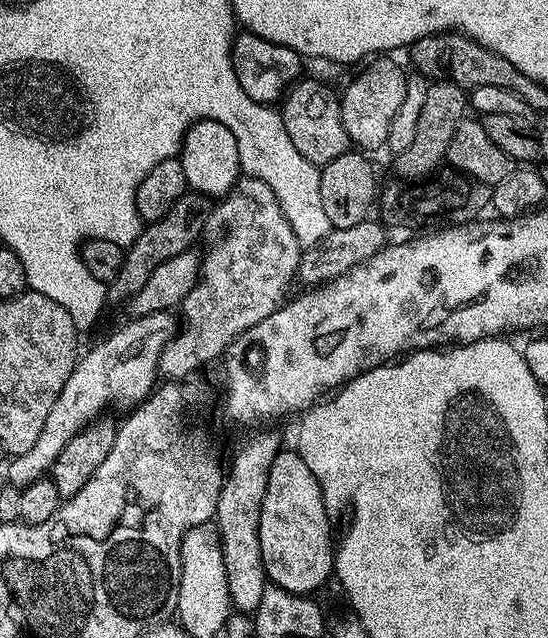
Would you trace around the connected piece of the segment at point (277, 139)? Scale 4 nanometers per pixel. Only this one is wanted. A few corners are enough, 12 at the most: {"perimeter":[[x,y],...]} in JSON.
{"perimeter":[[234,131],[302,247],[332,229],[321,170],[286,131]]}

